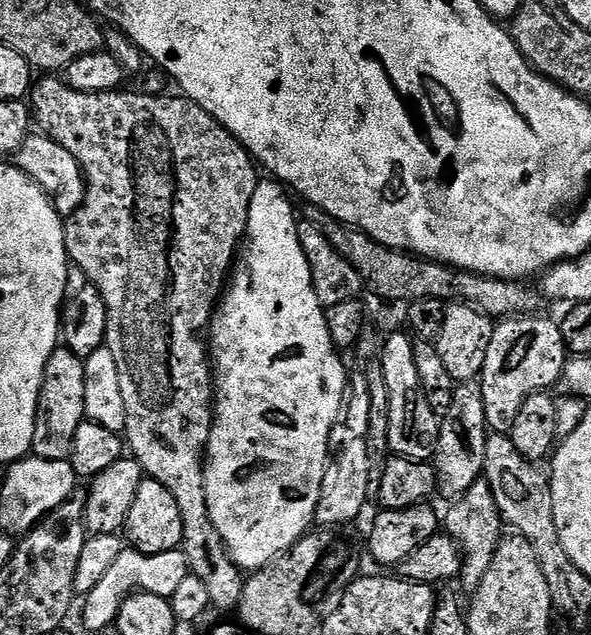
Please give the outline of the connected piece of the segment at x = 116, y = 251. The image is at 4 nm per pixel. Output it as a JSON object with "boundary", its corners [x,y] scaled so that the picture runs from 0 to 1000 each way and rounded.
{"boundary":[[[73,120],[58,131],[56,146],[49,154],[49,167],[56,175],[56,192],[71,209],[91,224],[100,224],[110,239],[124,244],[134,263],[140,266],[140,282],[147,285],[147,313],[140,326],[122,343],[112,345],[107,357],[113,405],[137,428],[144,428],[149,446],[171,460],[181,487],[181,535],[178,548],[191,554],[191,567],[198,567],[198,592],[205,592],[205,630],[212,630],[212,655],[215,676],[212,696],[218,704],[223,723],[235,728],[244,748],[266,762],[279,762],[286,775],[293,775],[293,787],[299,787],[299,800],[306,800],[306,825],[310,827],[308,868],[315,872],[318,894],[328,915],[347,920],[347,932],[354,939],[357,954],[384,967],[403,962],[408,932],[415,915],[413,899],[399,891],[391,871],[384,868],[381,850],[374,850],[374,838],[360,831],[360,819],[354,819],[354,794],[347,787],[343,767],[343,742],[347,739],[347,710],[357,685],[357,660],[360,657],[360,576],[354,569],[354,545],[337,534],[337,524],[349,521],[357,512],[357,498],[381,457],[387,427],[401,406],[401,395],[413,380],[418,365],[418,342],[421,321],[428,315],[428,302],[435,285],[433,257],[418,235],[379,202],[347,170],[325,161],[321,154],[298,151],[262,153],[259,150],[227,145],[213,148],[208,139],[200,142],[174,142],[169,148],[152,148],[142,142],[127,142],[113,134],[100,120]]]}

